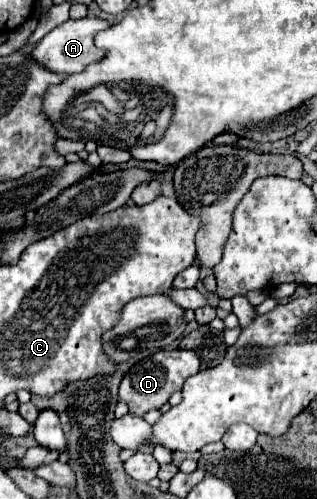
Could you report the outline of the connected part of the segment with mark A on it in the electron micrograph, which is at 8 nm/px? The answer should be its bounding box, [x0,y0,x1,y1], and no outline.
[32,17,112,73]

